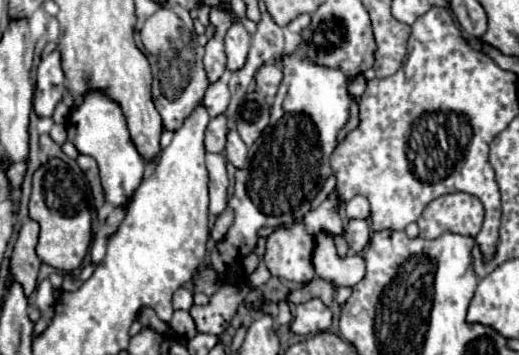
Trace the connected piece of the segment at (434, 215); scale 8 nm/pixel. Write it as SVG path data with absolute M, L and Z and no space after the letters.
M463 192L435 198L417 220L421 238L437 238L443 232L475 236L479 232L479 222L479 202L475 202L475 196Z

